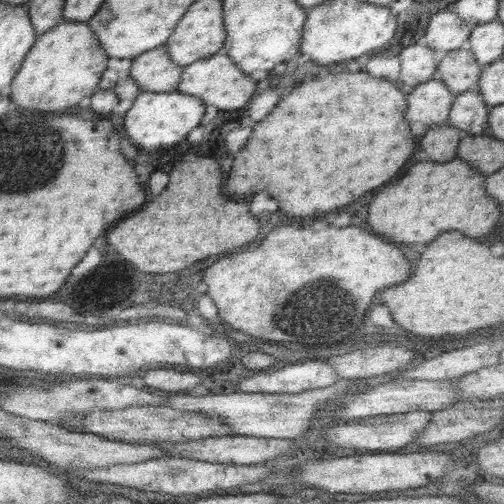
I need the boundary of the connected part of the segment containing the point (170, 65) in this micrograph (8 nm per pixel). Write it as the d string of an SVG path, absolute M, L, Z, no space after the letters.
M165 45L157 46L136 56L129 77L144 92L176 91L181 81L183 66L175 63Z

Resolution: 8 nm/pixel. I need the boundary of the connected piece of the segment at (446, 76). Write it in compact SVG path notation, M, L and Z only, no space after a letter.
M468 47L447 52L437 64L434 80L441 80L455 95L468 91L478 92L483 66L476 62Z

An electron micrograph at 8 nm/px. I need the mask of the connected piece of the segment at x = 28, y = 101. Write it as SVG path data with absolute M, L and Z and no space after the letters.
M63 21L41 35L28 51L16 76L9 84L8 96L18 108L38 110L38 112L57 113L76 110L85 96L94 94L93 89L99 82L109 56L100 46L98 37L88 22Z

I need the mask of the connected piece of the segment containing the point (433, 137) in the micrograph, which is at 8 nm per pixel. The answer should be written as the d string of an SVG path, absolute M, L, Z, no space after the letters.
M449 122L430 126L424 134L420 146L434 162L446 162L452 160L457 154L457 148L461 141L461 130L454 128Z

